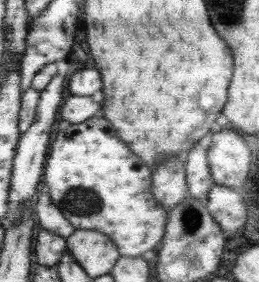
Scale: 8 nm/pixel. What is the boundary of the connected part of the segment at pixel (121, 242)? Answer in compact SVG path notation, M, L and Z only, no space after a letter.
M100 114L88 119L88 121L78 124L70 124L70 126L65 130L59 130L50 145L50 155L46 158L46 173L45 173L45 189L49 192L50 199L53 200L53 204L65 215L65 218L69 220L71 224L76 229L95 229L96 231L101 231L106 235L110 236L110 239L117 244L118 252L121 256L125 257L139 257L147 251L157 250L161 243L161 239L165 237L165 227L168 225L168 209L162 207L160 203L154 199L153 196L153 178L150 179L152 175L152 169L148 169L146 163L142 163L140 157L136 157L126 143L122 143L120 139L116 139L116 131L112 129L112 125L102 119Z

